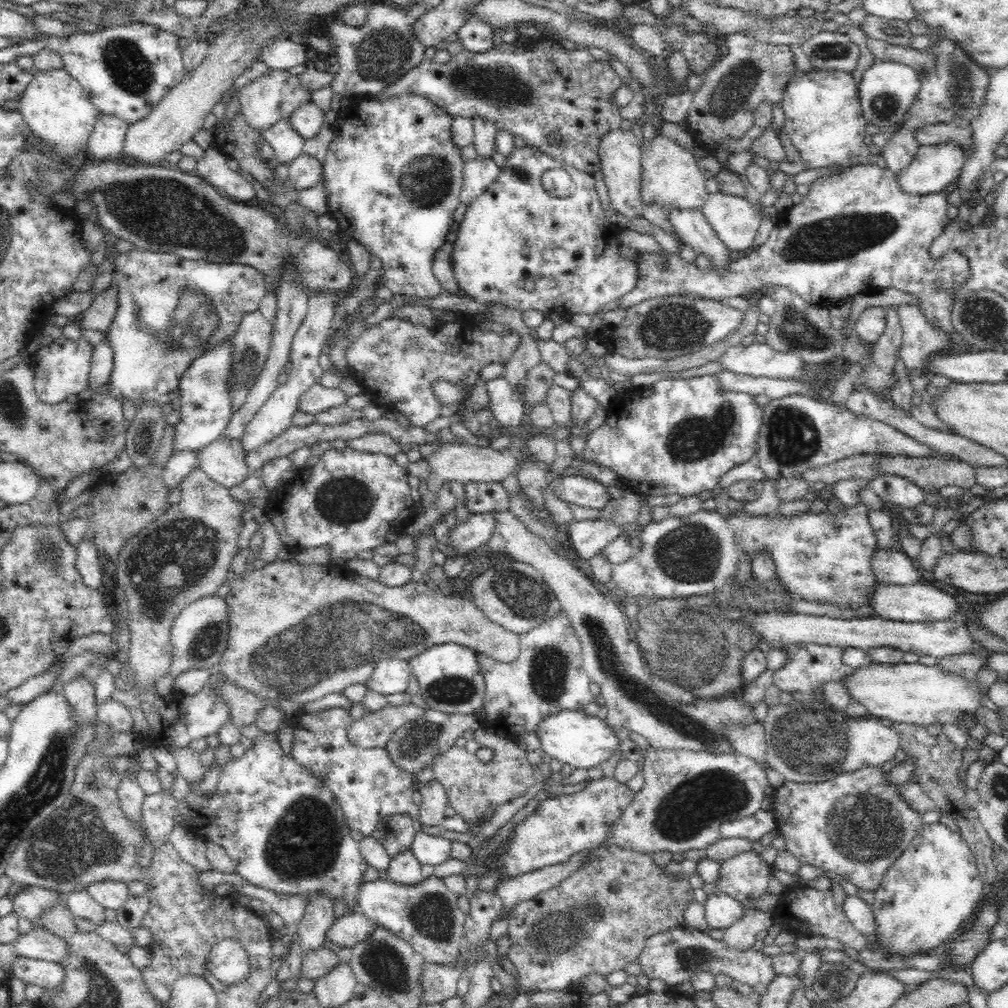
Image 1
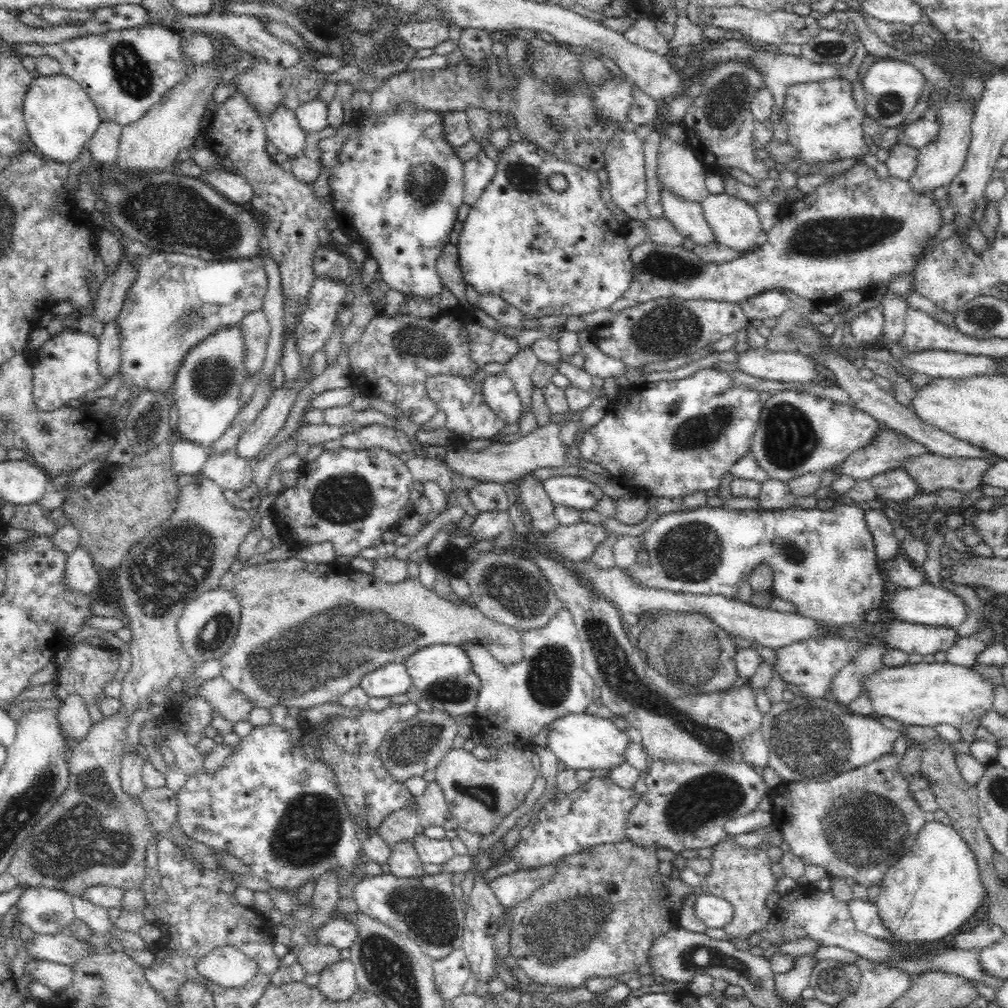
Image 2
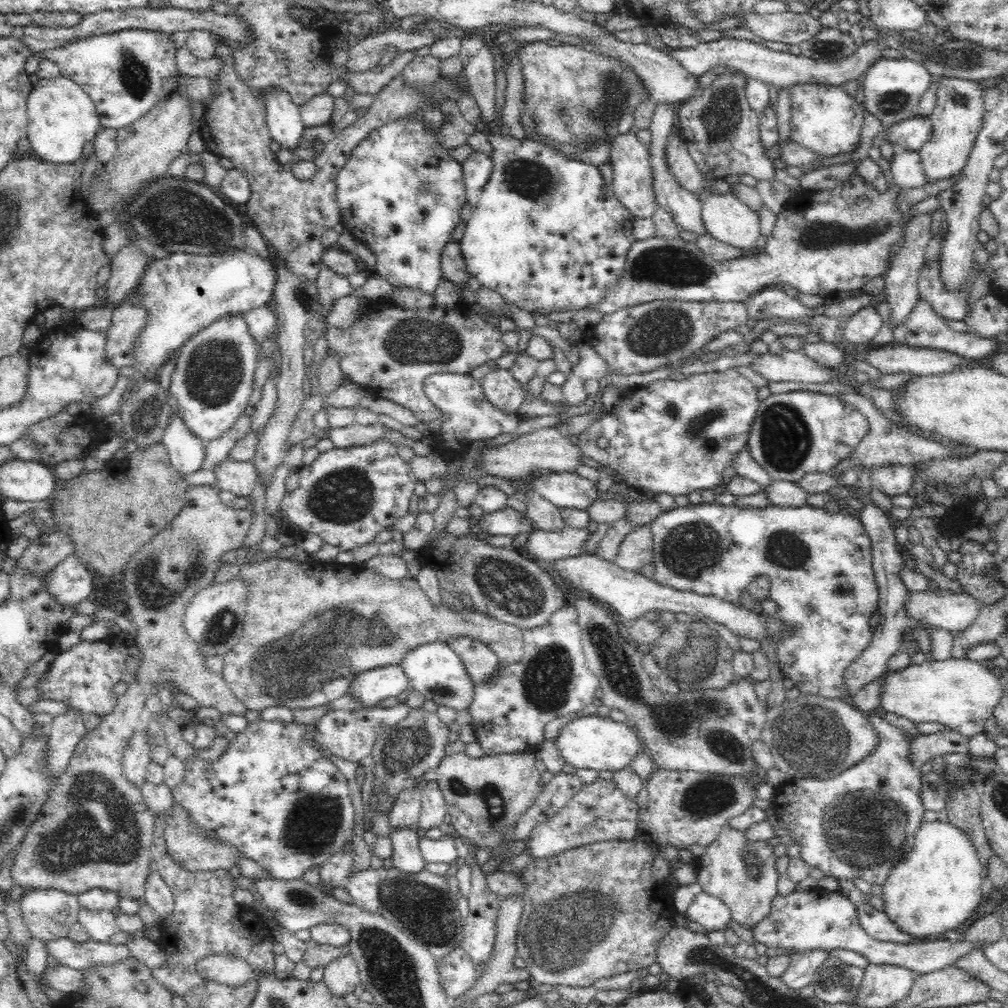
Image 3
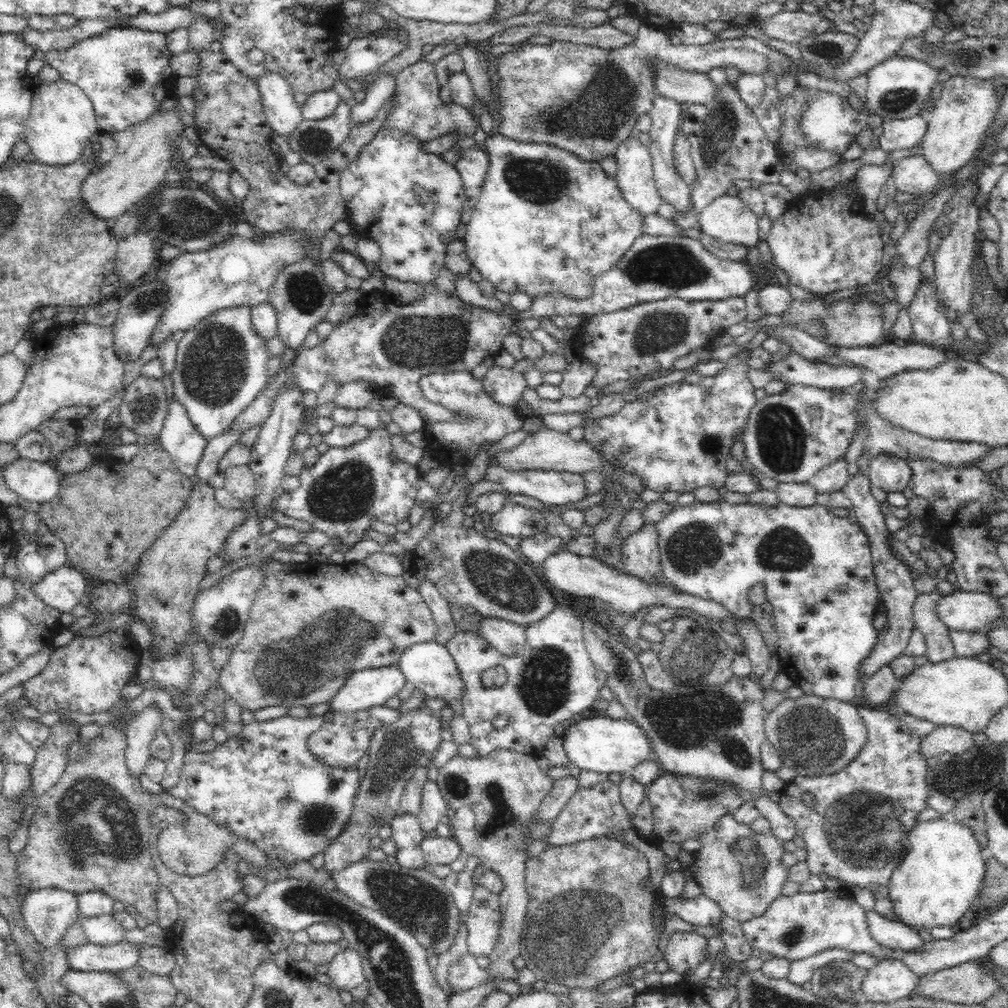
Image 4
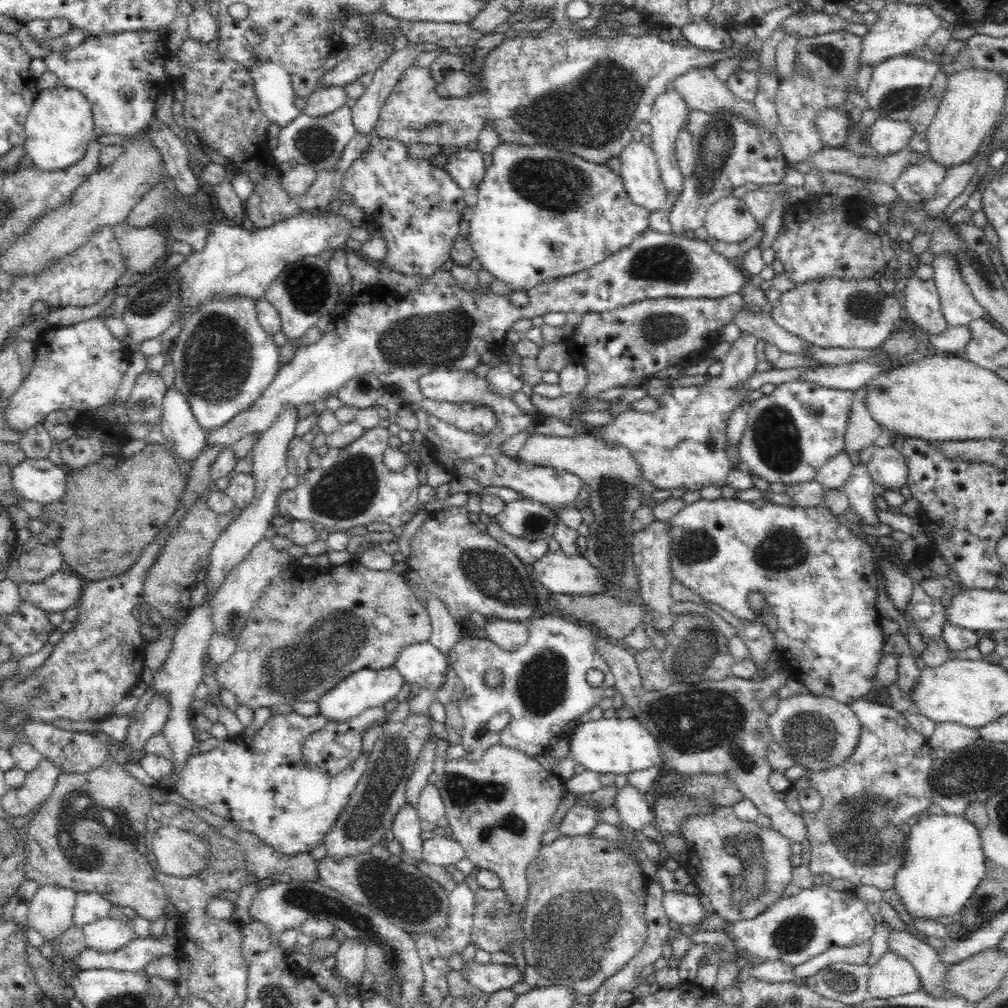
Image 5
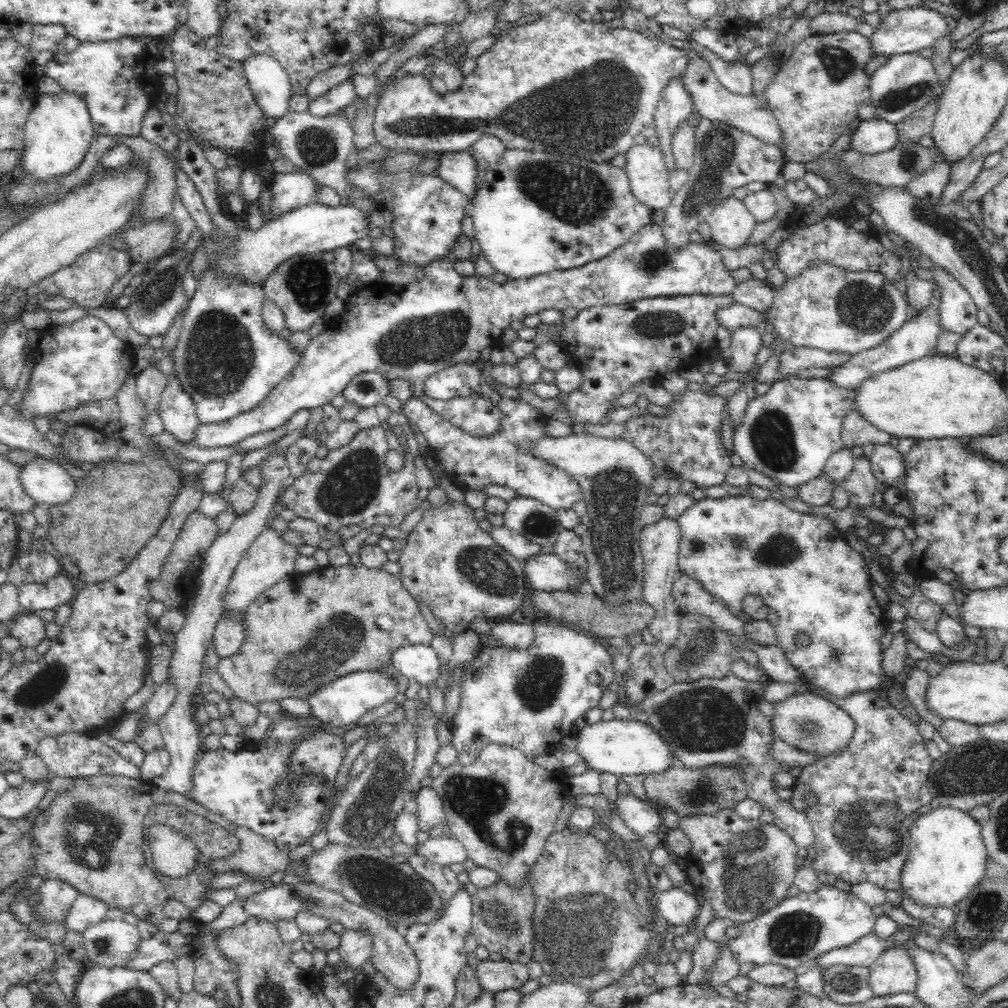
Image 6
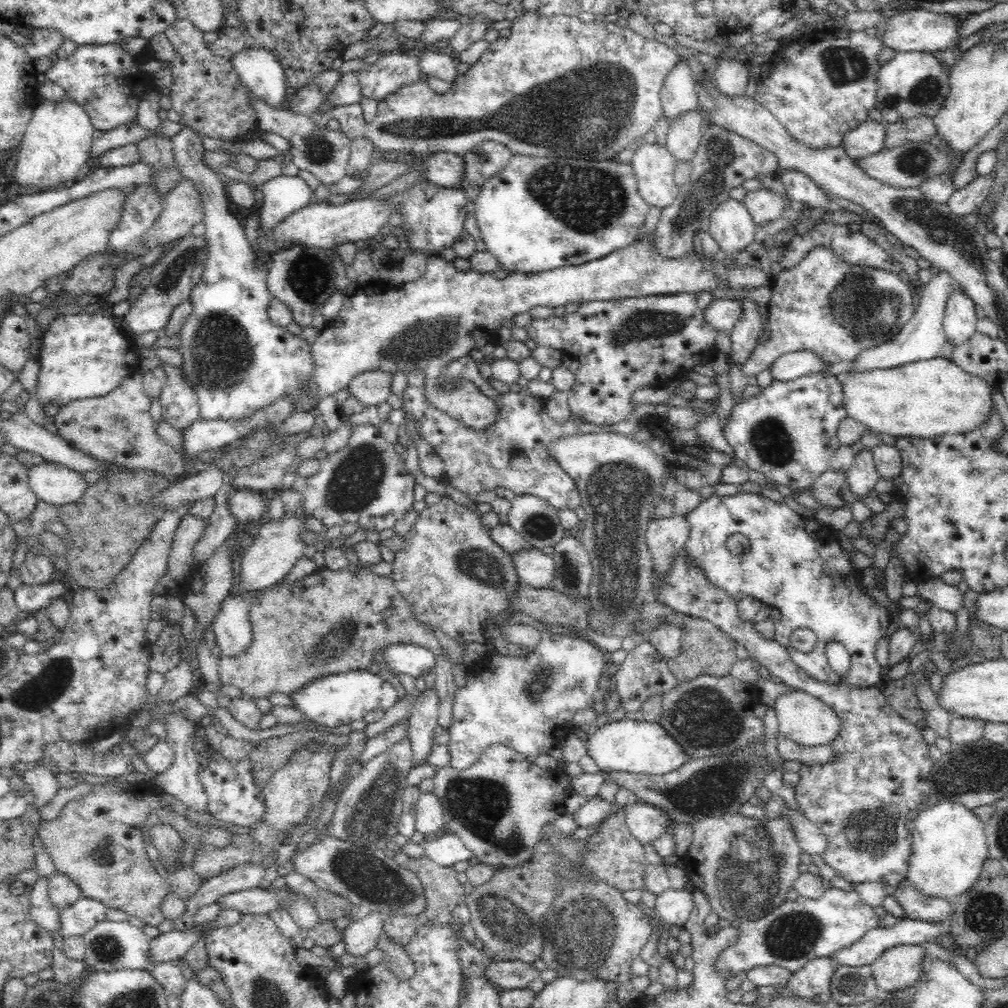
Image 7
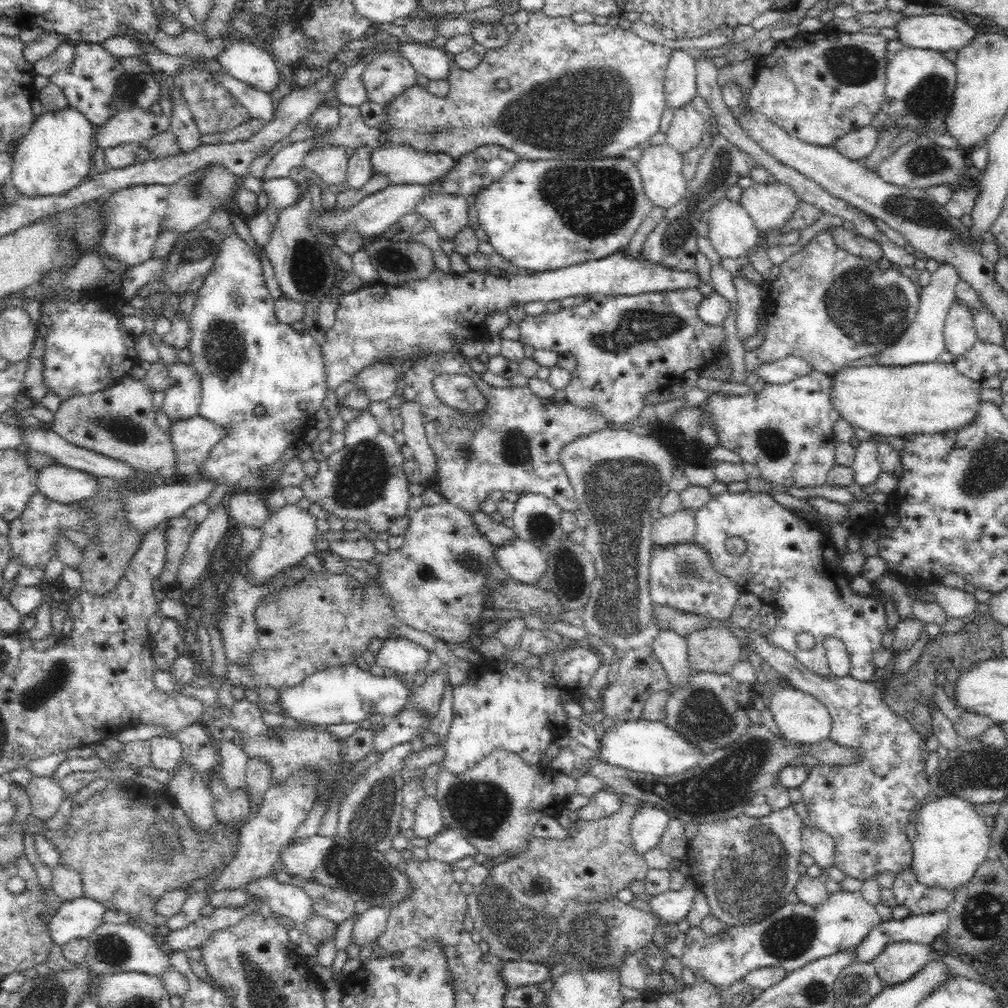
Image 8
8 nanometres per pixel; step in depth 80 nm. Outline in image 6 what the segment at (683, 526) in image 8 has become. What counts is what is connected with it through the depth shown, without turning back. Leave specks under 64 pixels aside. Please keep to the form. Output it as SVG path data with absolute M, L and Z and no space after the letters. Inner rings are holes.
M664 518L656 522L647 524L641 532L640 546L643 557L645 558L645 577L643 584L643 598L648 604L653 606L655 615L650 623L649 630L656 641L654 644L667 653L670 648L676 646L679 630L680 612L676 610L674 599L670 597L670 590L672 590L672 582L674 578L678 578L680 574L679 569L679 542L681 539L681 532L679 531L679 524L676 518Z

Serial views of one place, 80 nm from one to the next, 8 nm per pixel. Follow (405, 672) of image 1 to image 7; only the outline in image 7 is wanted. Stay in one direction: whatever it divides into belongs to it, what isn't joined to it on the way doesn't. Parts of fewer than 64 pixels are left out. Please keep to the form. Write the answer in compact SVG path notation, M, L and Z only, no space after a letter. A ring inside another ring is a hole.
M374 668L327 675L315 679L288 696L293 701L292 708L298 710L308 721L326 726L349 725L378 709L386 713L400 700L397 688L382 680Z

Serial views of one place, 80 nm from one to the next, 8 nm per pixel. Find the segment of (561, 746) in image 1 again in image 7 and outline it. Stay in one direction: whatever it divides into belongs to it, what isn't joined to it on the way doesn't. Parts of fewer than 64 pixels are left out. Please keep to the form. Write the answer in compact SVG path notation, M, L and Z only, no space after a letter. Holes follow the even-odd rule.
M624 718L619 722L610 722L590 732L588 742L585 742L588 754L595 760L600 770L610 773L611 771L627 771L633 774L664 775L674 770L680 770L684 764L692 760L691 756L670 736L662 726L646 720L632 720Z

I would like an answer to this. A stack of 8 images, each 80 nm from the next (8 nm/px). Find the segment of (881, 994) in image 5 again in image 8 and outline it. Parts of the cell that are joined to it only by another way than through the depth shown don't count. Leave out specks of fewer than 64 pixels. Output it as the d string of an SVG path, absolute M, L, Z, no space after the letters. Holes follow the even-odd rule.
M904 941L890 942L871 961L882 982L888 986L904 982L906 978L914 976L918 970L922 970L928 960L932 959L932 945Z

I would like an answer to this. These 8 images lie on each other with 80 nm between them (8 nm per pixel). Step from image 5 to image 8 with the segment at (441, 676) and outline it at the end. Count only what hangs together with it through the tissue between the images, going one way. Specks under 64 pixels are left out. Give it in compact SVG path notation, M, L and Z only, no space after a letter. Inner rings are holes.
M404 638L382 641L382 647L373 658L379 667L411 677L424 670L427 660L428 650Z

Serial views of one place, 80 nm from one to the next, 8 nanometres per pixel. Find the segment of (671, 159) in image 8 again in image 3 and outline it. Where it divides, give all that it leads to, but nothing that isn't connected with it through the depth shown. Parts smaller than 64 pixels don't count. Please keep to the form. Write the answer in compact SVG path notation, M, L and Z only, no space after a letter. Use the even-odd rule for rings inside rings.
M626 133L613 138L609 164L614 169L614 181L611 186L618 201L636 217L650 218L658 208L653 188L653 169L648 148L636 139L634 133Z

